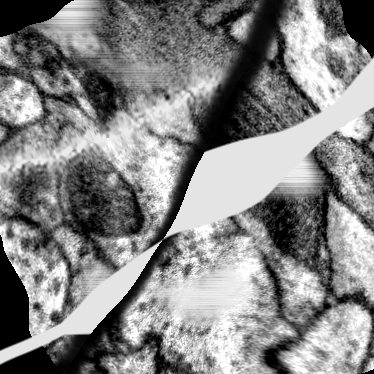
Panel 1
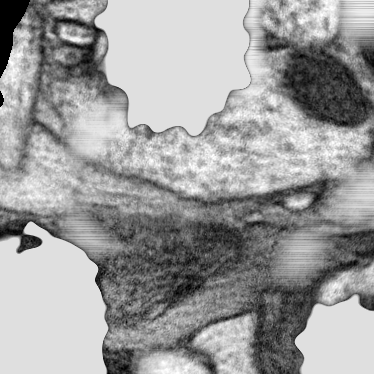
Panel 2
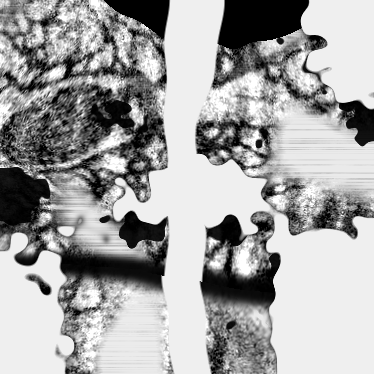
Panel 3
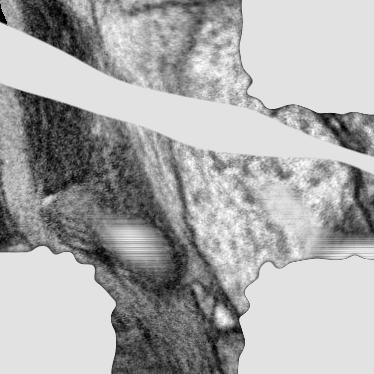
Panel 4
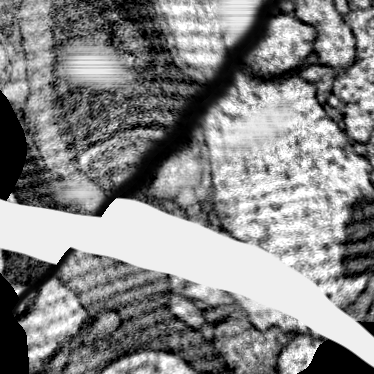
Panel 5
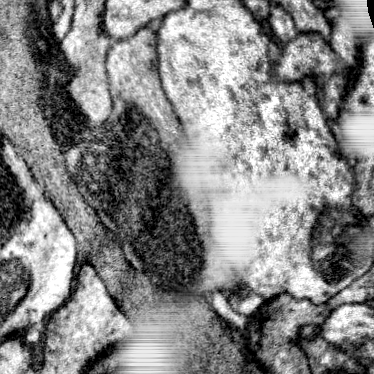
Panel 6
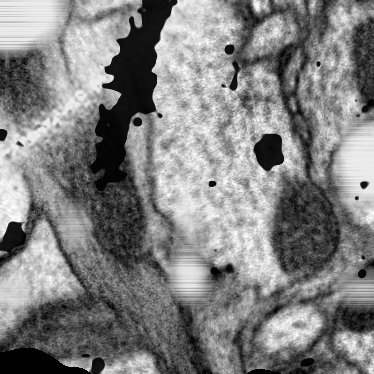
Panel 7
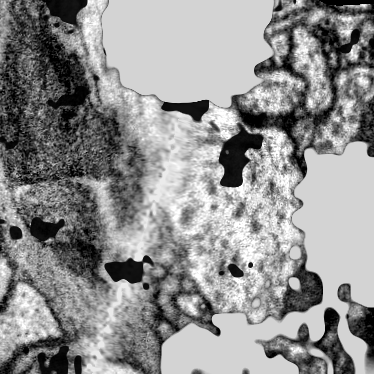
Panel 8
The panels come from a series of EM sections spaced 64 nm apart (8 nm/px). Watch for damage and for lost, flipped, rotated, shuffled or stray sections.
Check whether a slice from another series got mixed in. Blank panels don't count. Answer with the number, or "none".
3

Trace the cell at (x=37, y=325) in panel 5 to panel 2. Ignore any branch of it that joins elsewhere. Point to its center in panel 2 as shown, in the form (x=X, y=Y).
(x=232, y=345)

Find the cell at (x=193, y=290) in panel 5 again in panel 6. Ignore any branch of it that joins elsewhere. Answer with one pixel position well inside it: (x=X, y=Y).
(x=250, y=304)

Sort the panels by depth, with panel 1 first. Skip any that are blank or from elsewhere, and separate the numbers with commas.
1, 6, 7, 4, 2, 8, 5

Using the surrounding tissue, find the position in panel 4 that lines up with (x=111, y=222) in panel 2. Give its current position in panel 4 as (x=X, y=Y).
(x=129, y=156)

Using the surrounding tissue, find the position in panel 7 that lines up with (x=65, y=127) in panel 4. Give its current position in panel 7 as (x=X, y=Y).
(x=28, y=70)

